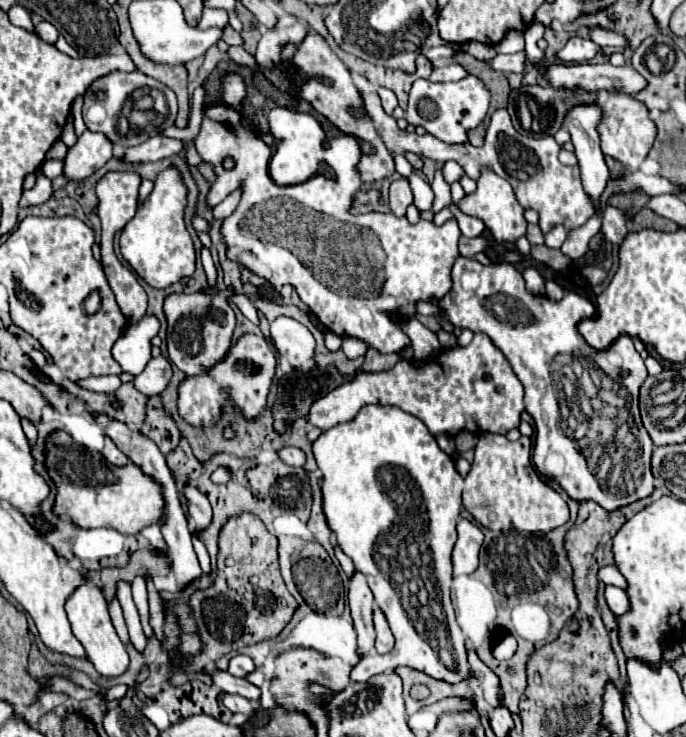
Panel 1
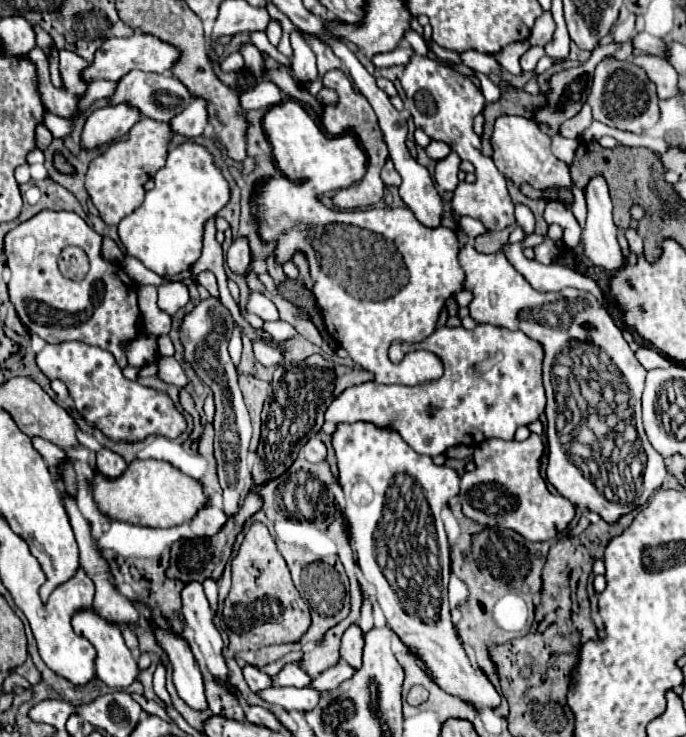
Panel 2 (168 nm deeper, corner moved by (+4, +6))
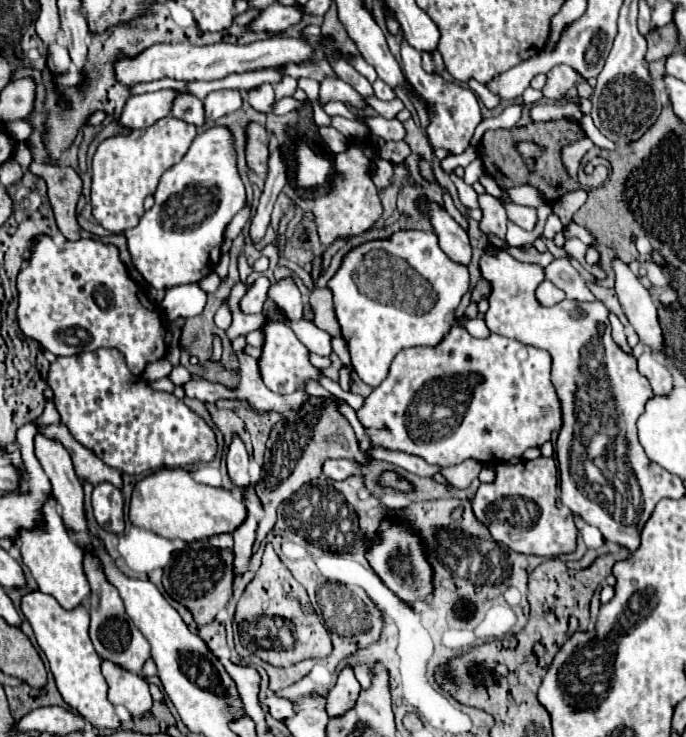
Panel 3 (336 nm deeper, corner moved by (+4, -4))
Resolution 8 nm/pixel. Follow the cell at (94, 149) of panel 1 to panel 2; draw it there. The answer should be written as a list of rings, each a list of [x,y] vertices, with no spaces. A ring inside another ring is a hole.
[[[126,104],[104,106],[100,110],[94,110],[84,124],[80,146],[84,150],[94,150],[108,146],[110,142],[118,142],[138,120],[138,112],[128,108]]]

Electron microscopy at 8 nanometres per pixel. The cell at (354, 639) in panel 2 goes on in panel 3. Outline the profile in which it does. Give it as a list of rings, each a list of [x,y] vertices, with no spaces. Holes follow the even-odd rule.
[[[344,668],[338,674],[338,682],[336,682],[334,690],[330,690],[330,694],[326,698],[326,714],[330,718],[344,716],[348,710],[352,710],[356,706],[358,694],[360,694],[360,684],[358,684],[354,672],[350,668]]]

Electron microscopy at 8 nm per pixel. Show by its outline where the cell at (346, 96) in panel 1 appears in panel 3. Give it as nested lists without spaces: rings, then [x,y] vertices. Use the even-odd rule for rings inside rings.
[[[350,142],[348,150],[344,154],[336,156],[328,194],[318,196],[312,202],[312,214],[316,218],[318,236],[324,246],[330,246],[338,238],[352,238],[352,236],[366,232],[382,216],[378,188],[374,186],[372,178],[370,178],[372,160],[368,160],[364,156],[366,146],[370,146],[370,142]]]

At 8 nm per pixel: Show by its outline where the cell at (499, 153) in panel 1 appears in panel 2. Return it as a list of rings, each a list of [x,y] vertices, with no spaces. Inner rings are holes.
[[[498,116],[494,124],[494,132],[490,138],[492,144],[492,158],[498,170],[512,180],[516,188],[522,184],[530,184],[536,190],[572,190],[572,178],[568,172],[568,166],[554,156],[550,144],[550,136],[534,128],[534,122],[524,116]]]

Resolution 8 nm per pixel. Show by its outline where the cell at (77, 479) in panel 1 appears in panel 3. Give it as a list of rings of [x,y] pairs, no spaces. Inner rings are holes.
[[[184,468],[160,470],[140,480],[130,502],[130,522],[168,540],[180,538],[194,542],[216,534],[232,534],[246,520],[246,516],[248,510],[244,500],[236,498],[230,490],[196,482]]]

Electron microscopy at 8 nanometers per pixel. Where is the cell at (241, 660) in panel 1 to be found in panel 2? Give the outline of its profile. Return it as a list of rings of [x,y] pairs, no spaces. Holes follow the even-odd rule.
[[[246,664],[246,666],[242,668],[242,672],[244,672],[244,680],[248,682],[248,686],[250,686],[252,692],[258,692],[258,690],[268,688],[268,686],[272,684],[272,682],[270,682],[270,676],[268,676],[266,672],[260,672],[256,666]]]

